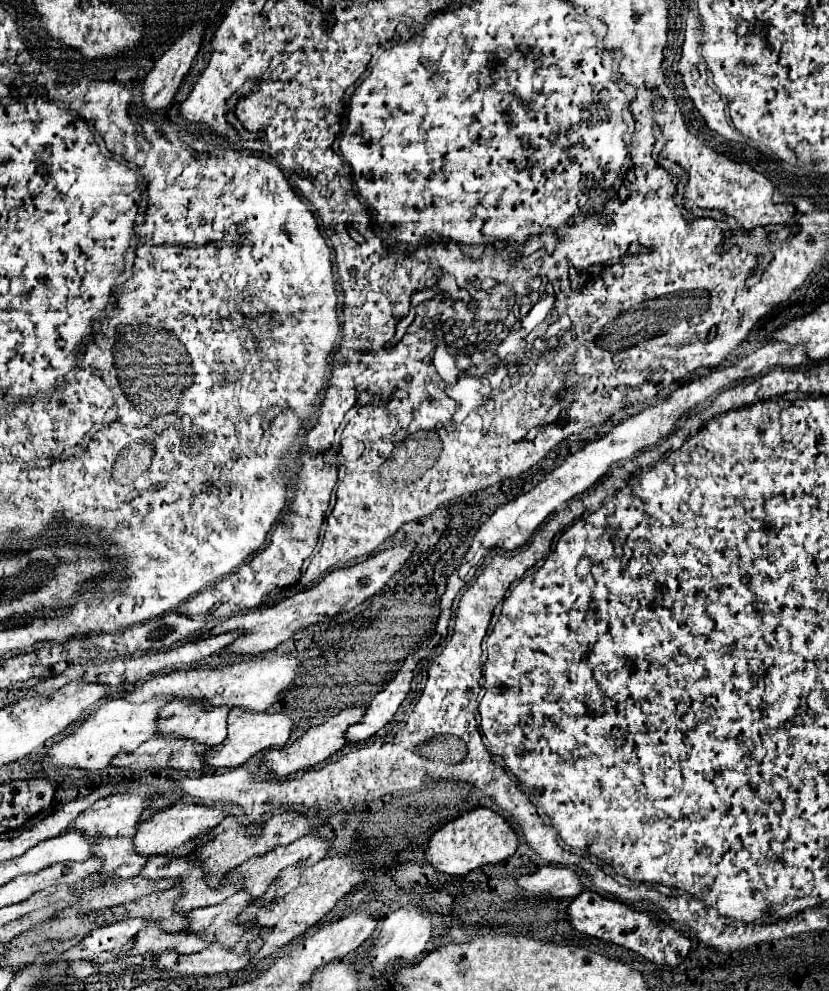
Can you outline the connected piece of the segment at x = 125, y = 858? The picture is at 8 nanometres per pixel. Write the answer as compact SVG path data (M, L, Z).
M116 836L116 838L104 838L100 846L96 846L94 856L100 856L104 860L102 880L110 876L136 876L146 866L148 856L136 852L134 840L130 836Z

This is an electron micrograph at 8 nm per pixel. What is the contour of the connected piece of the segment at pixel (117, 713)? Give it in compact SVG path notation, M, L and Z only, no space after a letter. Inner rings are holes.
M160 694L142 704L132 704L124 698L110 700L100 708L96 708L92 714L88 714L88 718L80 724L80 728L74 734L54 744L48 756L44 758L44 762L48 766L58 766L58 768L64 768L64 766L70 766L70 768L76 766L76 768L88 768L88 770L106 768L116 754L132 752L136 746L140 746L144 740L156 734L158 722L160 722L160 710L170 700L172 696L166 696L166 694Z

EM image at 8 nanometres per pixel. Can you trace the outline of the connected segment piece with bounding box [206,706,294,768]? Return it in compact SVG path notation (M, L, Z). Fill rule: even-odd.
M236 706L236 708L230 710L230 716L228 716L228 736L226 736L226 740L220 746L214 746L214 750L210 750L206 754L206 762L214 768L238 768L260 750L286 746L292 730L294 730L294 722L286 712L274 712L274 714L248 712L248 710Z

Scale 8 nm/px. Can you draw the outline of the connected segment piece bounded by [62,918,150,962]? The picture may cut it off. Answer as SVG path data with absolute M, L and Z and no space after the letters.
M124 918L120 922L108 924L100 930L90 932L80 944L66 950L62 960L98 960L108 950L112 952L126 952L136 942L136 934L148 926L150 920L146 918Z

